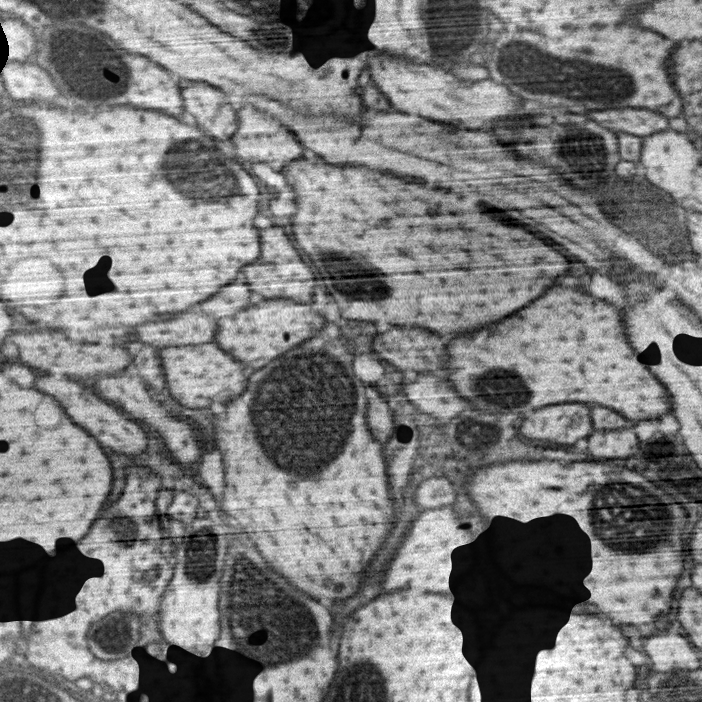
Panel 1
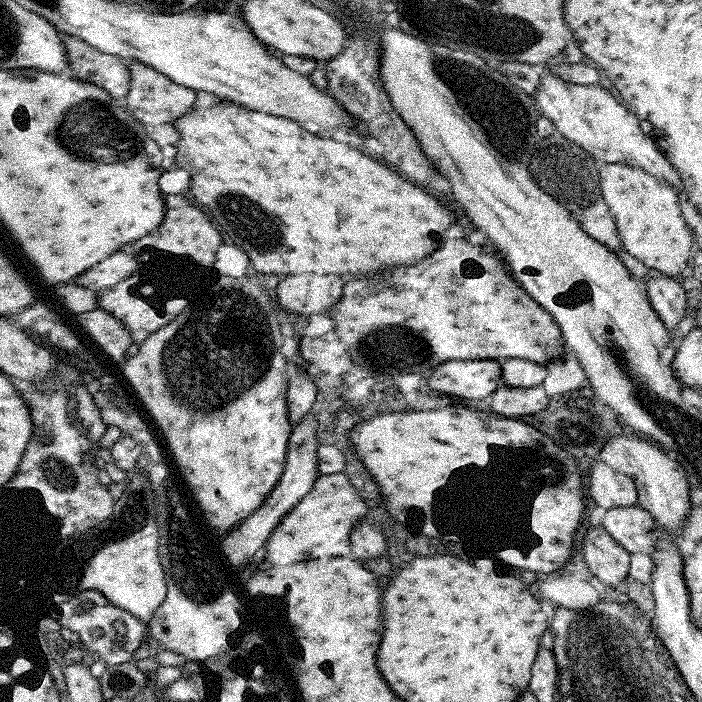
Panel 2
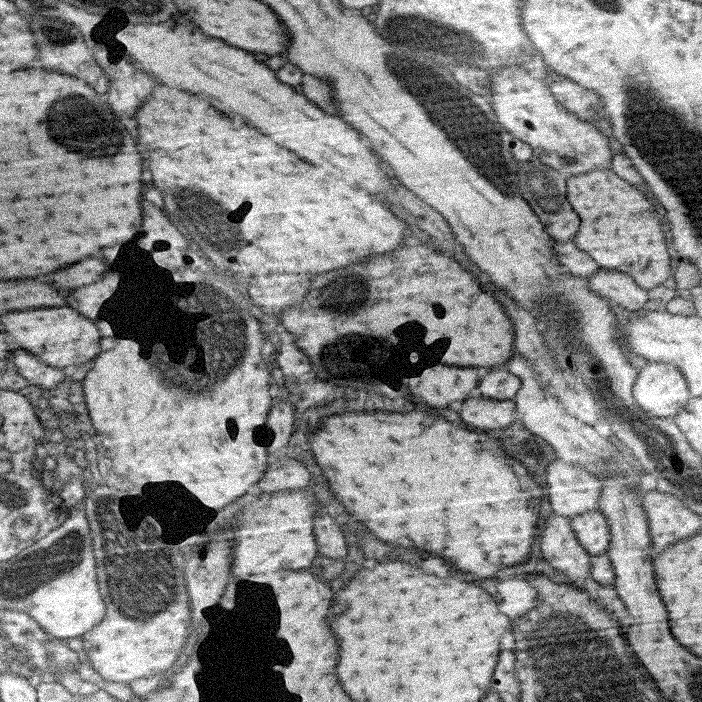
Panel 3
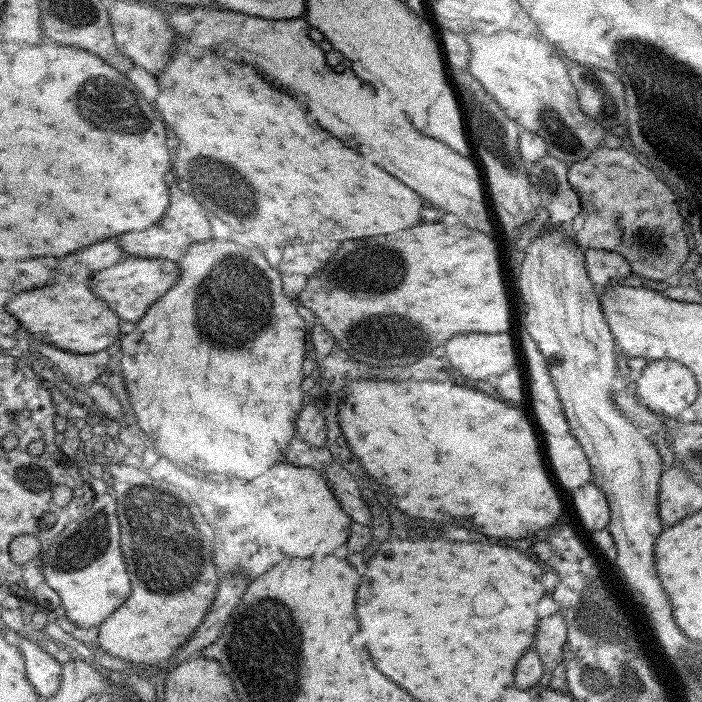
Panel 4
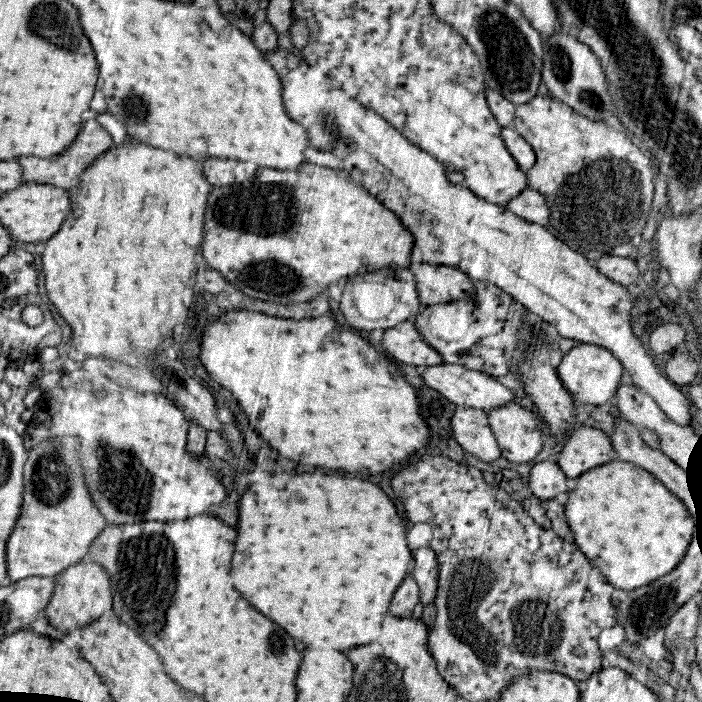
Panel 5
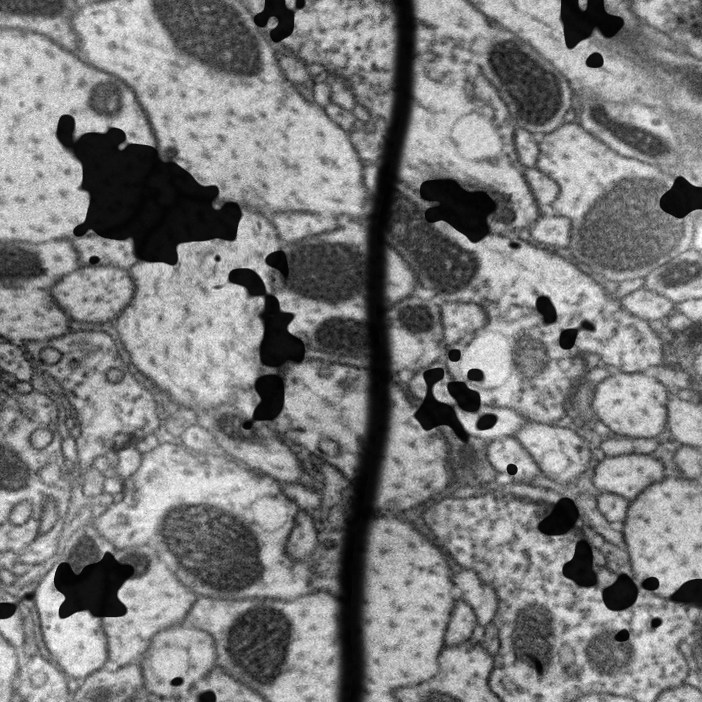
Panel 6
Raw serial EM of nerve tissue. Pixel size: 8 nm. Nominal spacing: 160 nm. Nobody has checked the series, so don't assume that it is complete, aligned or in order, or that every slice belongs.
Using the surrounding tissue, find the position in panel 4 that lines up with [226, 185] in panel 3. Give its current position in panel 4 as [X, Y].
[266, 165]

